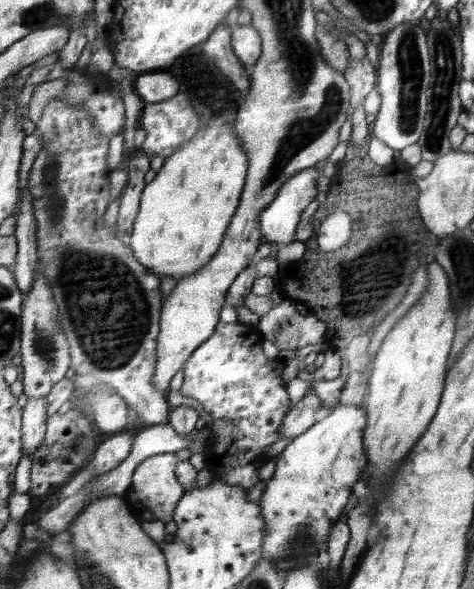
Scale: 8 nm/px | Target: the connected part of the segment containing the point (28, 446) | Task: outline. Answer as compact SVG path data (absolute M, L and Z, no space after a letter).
M46 397L29 399L24 409L24 456L32 457L46 434Z

